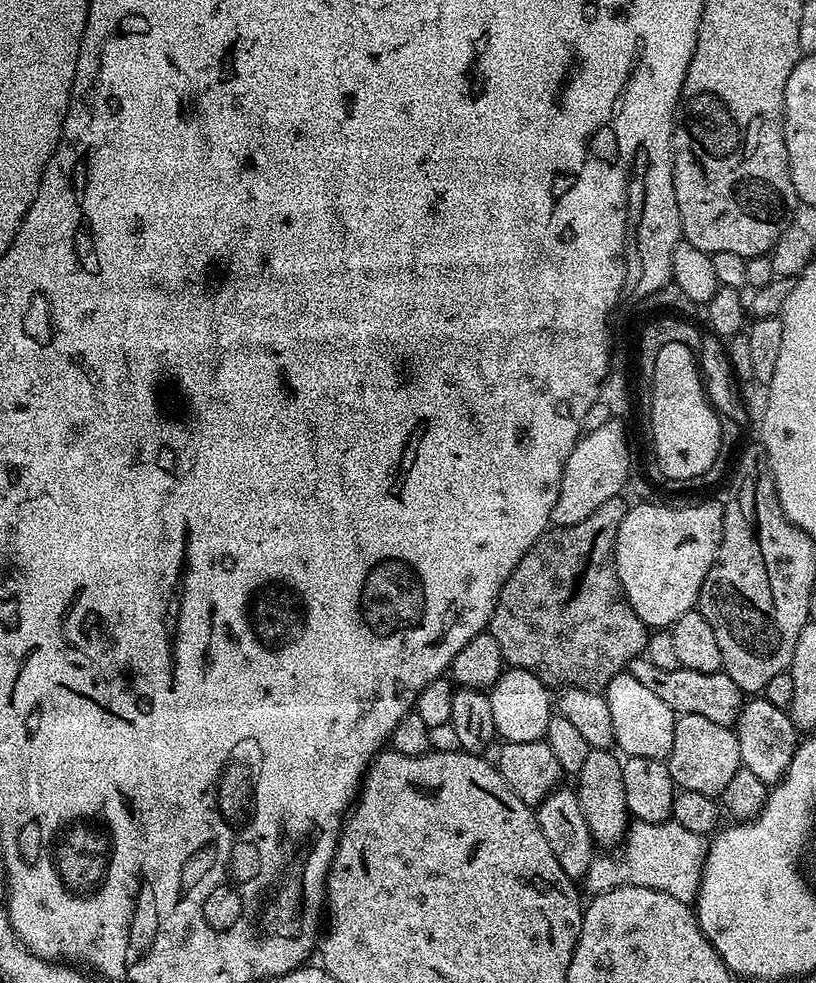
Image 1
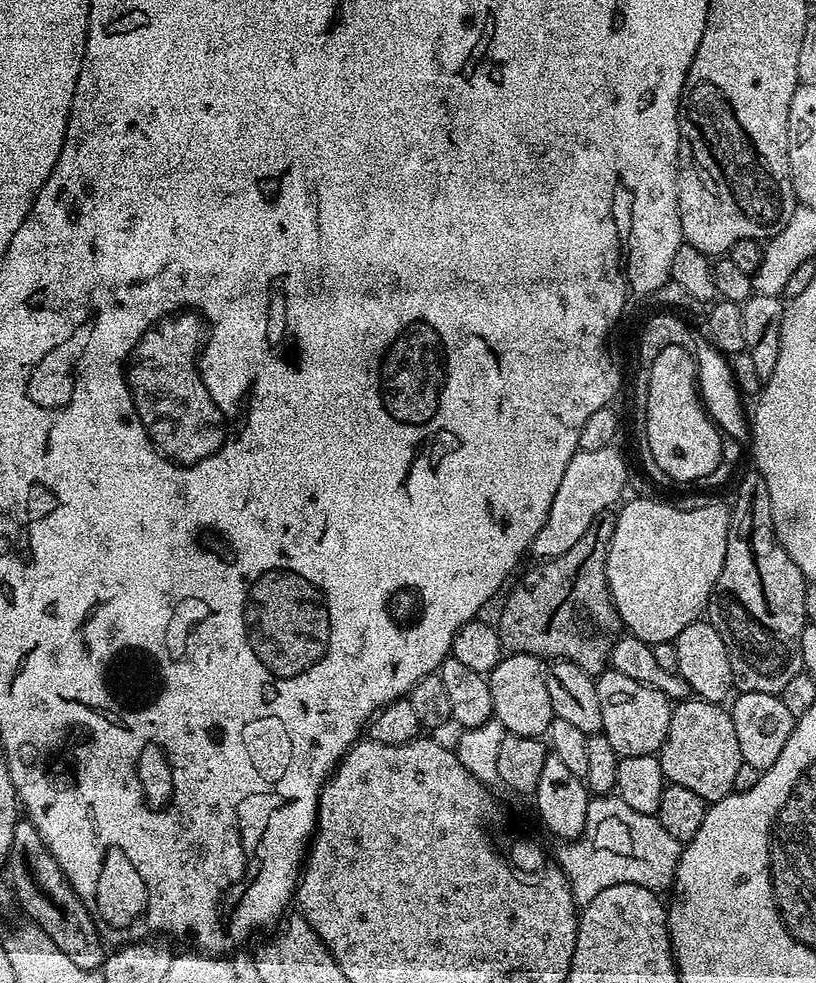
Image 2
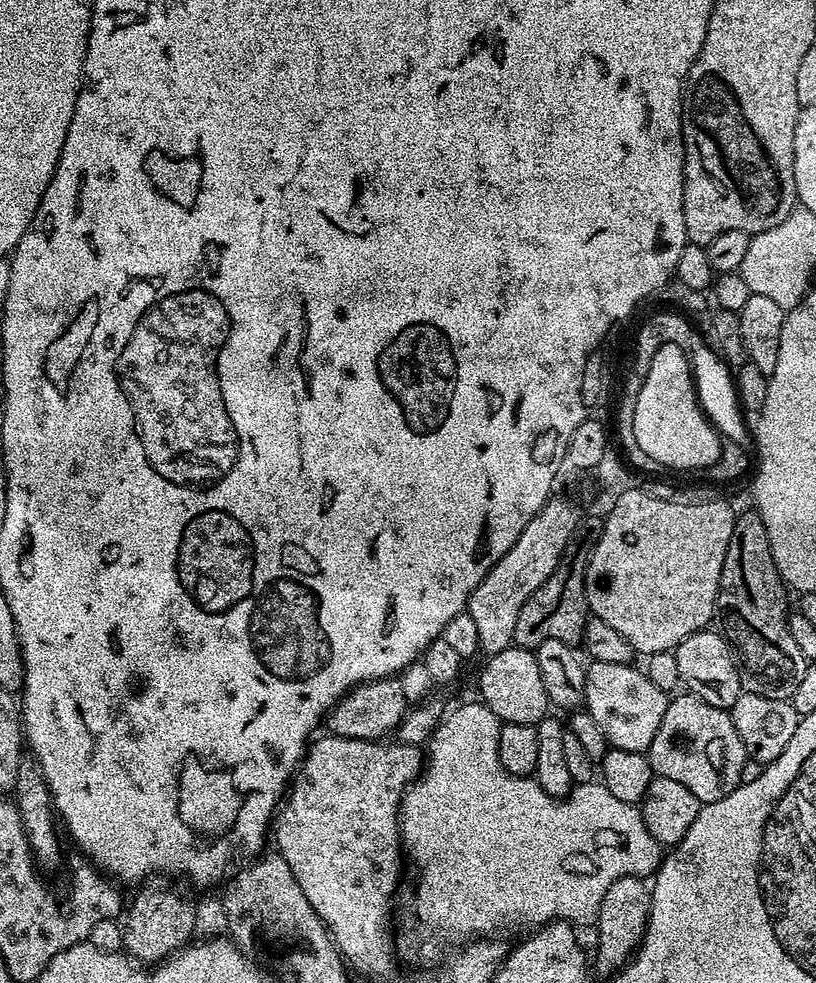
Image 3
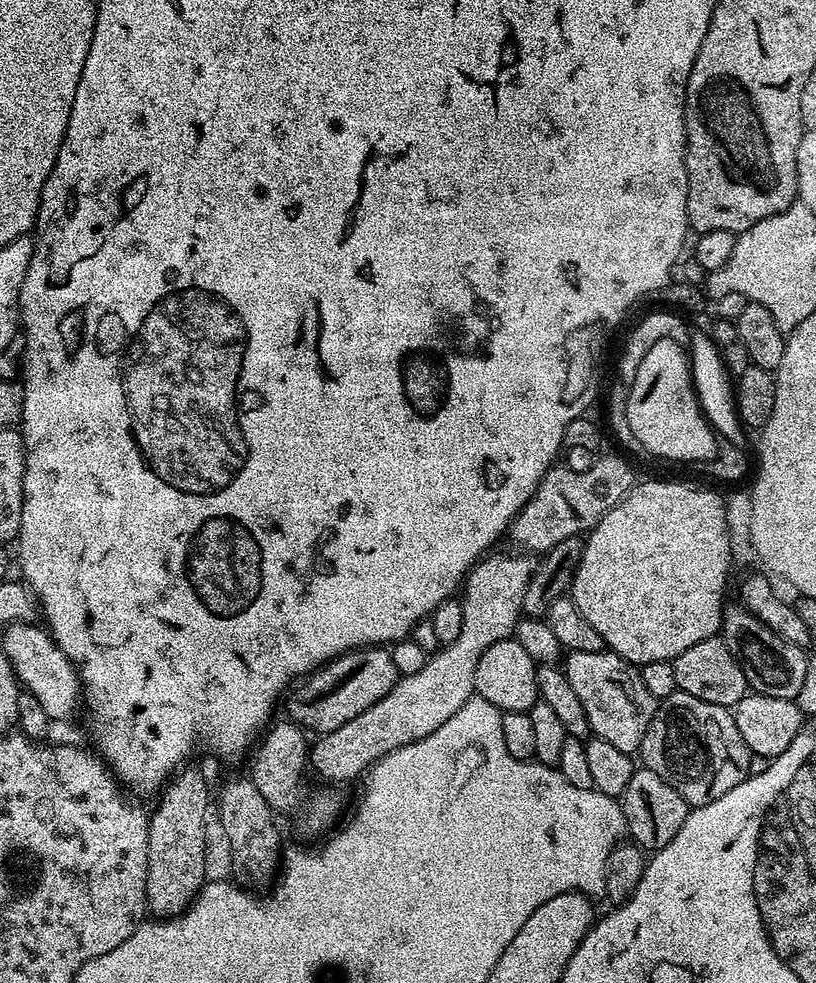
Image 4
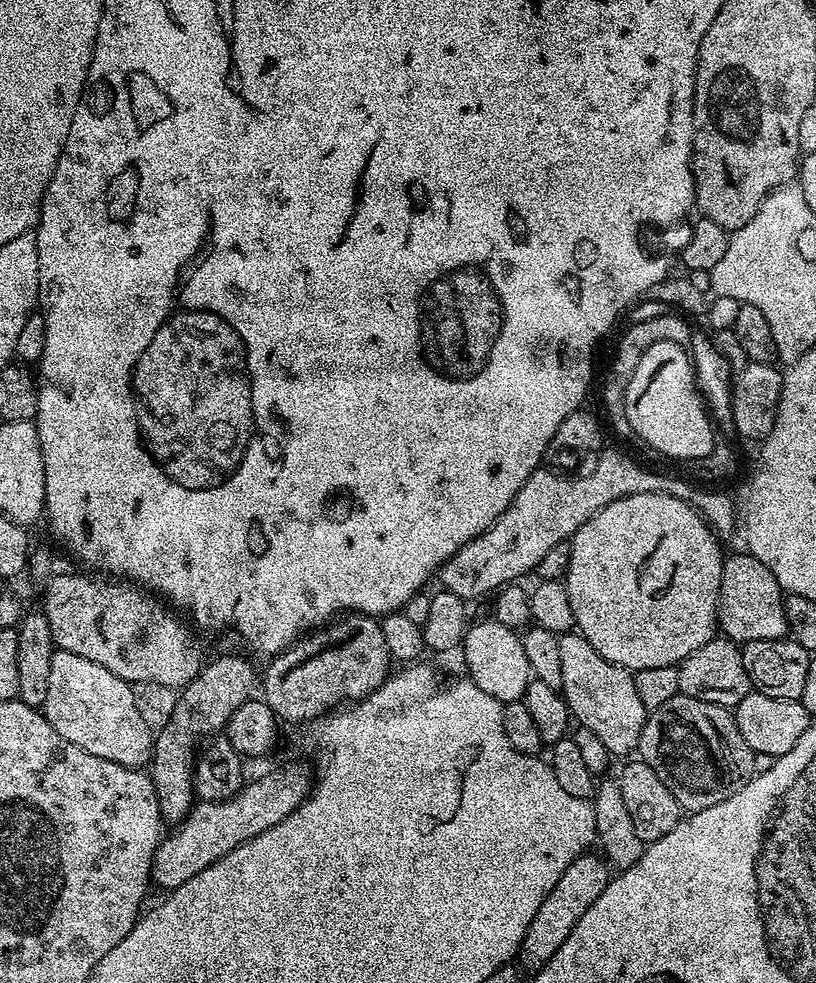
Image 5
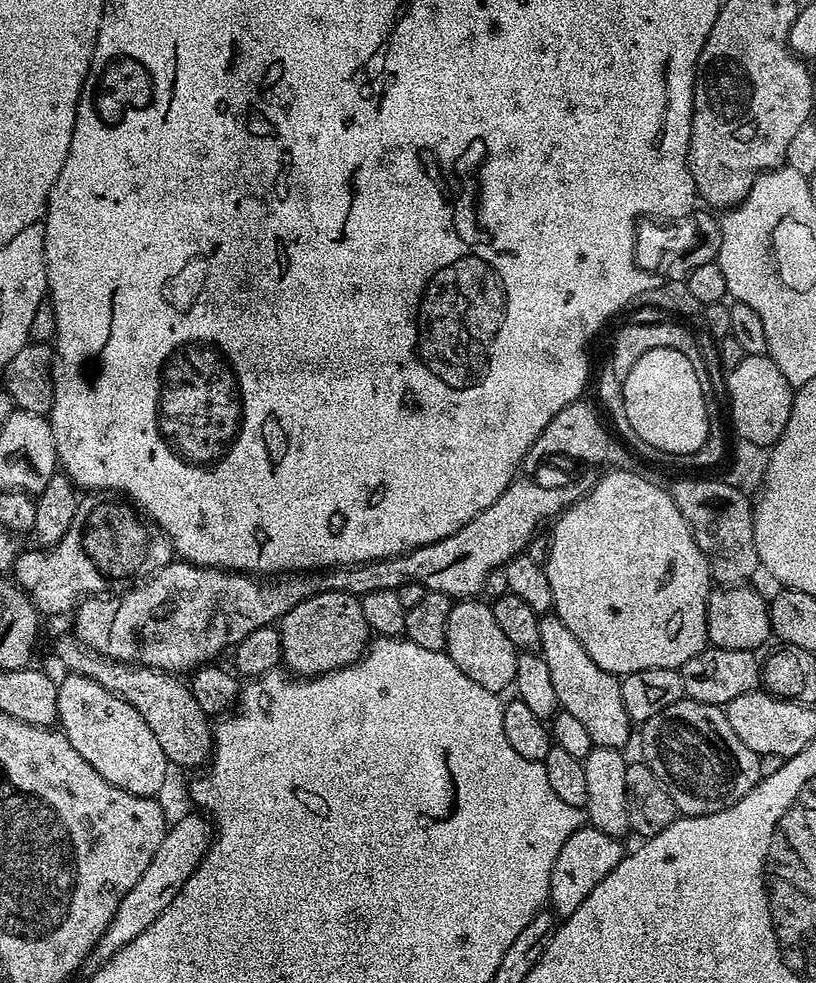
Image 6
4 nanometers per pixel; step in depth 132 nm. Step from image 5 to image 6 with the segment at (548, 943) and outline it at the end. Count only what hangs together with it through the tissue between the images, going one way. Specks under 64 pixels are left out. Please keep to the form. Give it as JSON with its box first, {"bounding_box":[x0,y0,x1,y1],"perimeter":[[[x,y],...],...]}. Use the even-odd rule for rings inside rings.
{"bounding_box":[548,826,626,918],"perimeter":[[[585,826],[574,830],[570,838],[566,838],[566,843],[562,850],[558,850],[558,858],[554,862],[554,870],[550,874],[550,886],[548,887],[548,898],[550,908],[557,917],[563,918],[574,914],[582,902],[586,902],[586,894],[618,866],[618,862],[626,854],[626,848],[620,845],[621,841],[610,834],[602,834],[602,830]]]}

